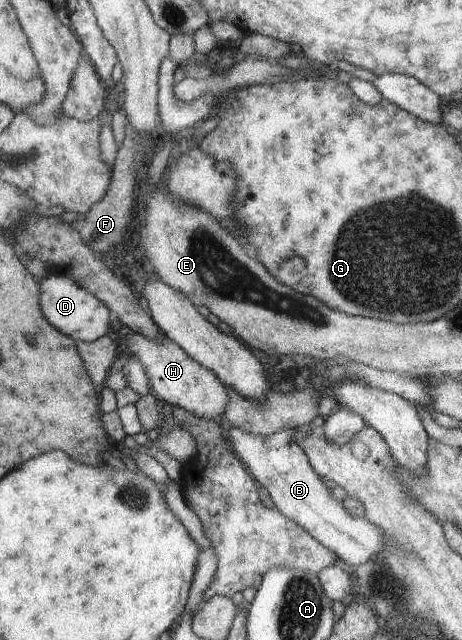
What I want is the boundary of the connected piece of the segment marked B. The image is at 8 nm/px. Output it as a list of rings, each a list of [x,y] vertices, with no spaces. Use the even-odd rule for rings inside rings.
[[[231,428],[227,433],[233,451],[283,515],[308,531],[313,539],[329,548],[347,565],[354,568],[368,562],[384,546],[382,531],[367,518],[352,516],[343,502],[332,495],[332,485],[317,475],[307,454],[294,438],[297,429],[283,430],[269,437],[256,436],[237,428]]]

